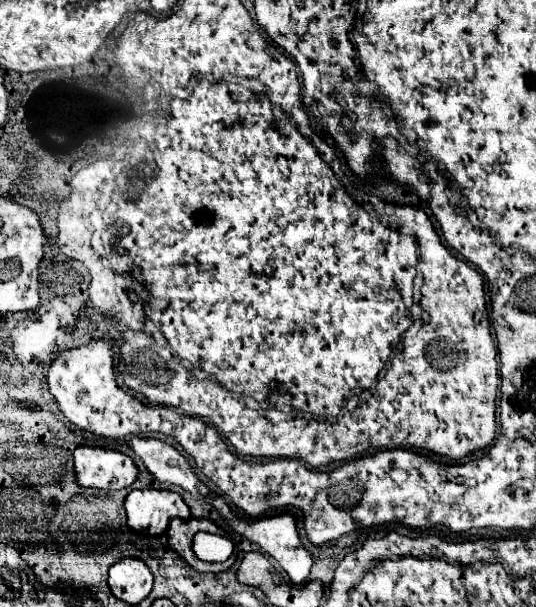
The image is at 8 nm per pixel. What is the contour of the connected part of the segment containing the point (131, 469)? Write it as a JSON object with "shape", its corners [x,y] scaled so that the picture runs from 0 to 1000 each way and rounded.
{"shape":[[[149,733],[138,743],[142,786],[153,802],[231,806],[257,786],[257,766],[235,746],[194,736]]]}

